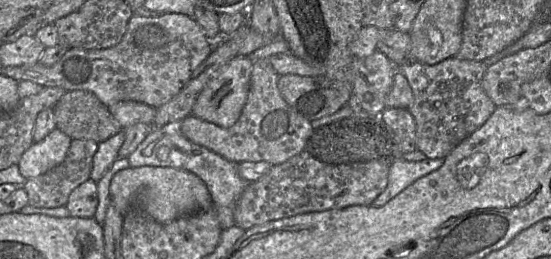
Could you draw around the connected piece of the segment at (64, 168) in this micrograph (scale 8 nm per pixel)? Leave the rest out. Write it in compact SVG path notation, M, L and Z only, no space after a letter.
M72 139L64 160L44 174L26 180L22 185L28 195L28 205L37 208L55 208L65 206L71 192L90 179L93 156L98 143L92 140Z

